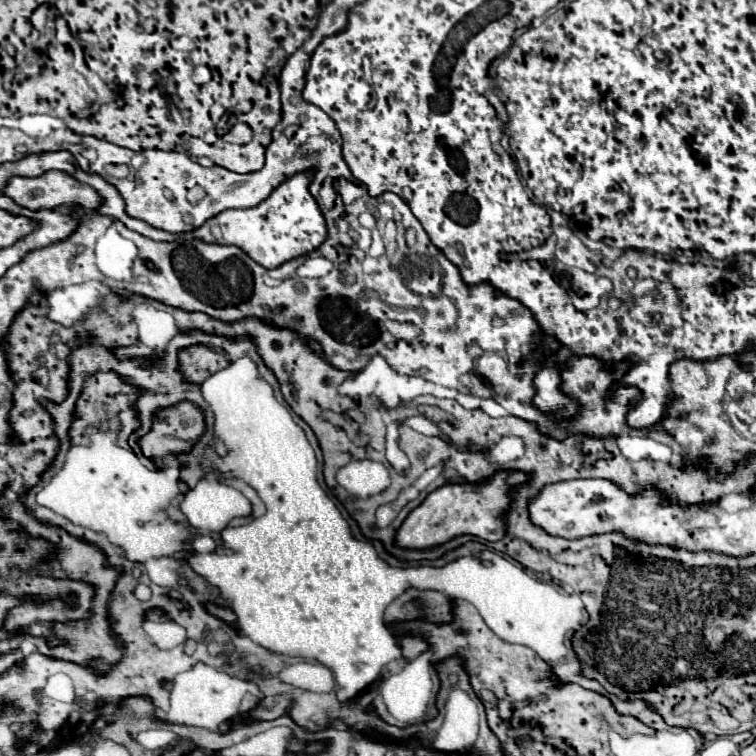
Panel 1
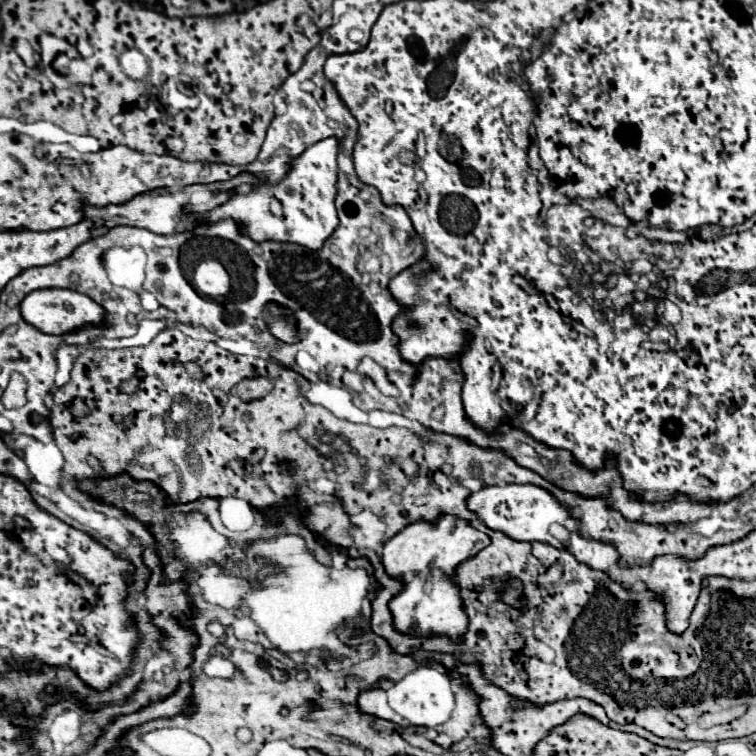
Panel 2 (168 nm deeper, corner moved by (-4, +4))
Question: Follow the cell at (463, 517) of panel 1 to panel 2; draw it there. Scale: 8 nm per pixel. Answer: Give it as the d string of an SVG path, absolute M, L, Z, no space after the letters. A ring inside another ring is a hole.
M441 513L437 521L425 521L419 519L415 523L409 523L405 529L401 529L397 535L393 535L389 541L383 545L383 565L391 577L403 577L405 589L391 599L391 613L393 613L393 623L401 631L413 631L423 637L431 635L449 635L449 637L459 637L463 631L467 631L467 615L463 615L461 609L461 599L459 599L459 589L455 583L451 583L451 575L455 567L467 559L473 557L477 551L487 547L491 543L491 537L479 529L475 529L467 519L451 515L451 513Z

